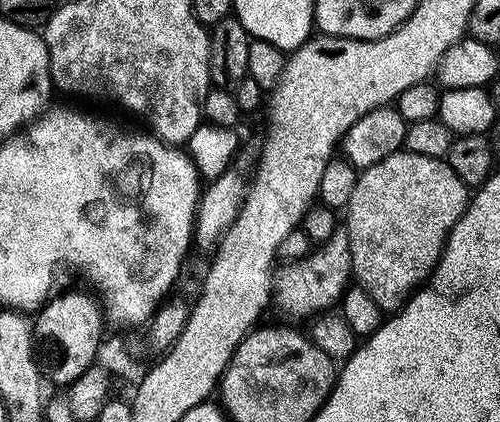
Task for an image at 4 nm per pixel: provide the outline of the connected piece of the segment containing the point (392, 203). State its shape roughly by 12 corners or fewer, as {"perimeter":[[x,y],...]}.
{"perimeter":[[407,149],[356,181],[361,286],[397,313],[433,276],[471,188]]}

